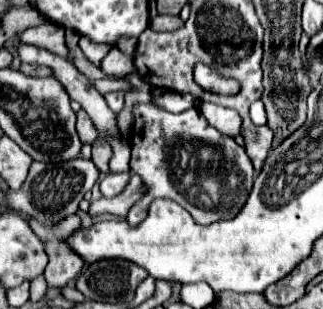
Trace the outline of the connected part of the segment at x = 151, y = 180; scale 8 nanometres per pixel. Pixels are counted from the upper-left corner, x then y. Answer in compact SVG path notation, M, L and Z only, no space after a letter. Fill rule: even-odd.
M151 102L137 104L133 106L133 120L131 170L141 176L145 194L127 214L127 222L131 226L143 222L147 206L155 198L175 200L195 218L197 224L213 224L239 214L255 178L255 170L245 154L245 148L241 148L231 136L213 128L197 108L173 114L153 106ZM169 164L175 164L175 168ZM179 176L183 178L179 180Z

